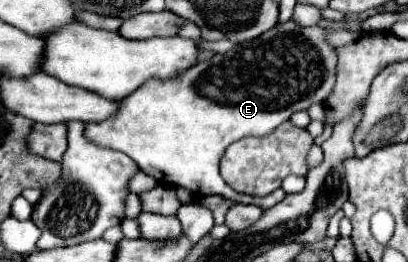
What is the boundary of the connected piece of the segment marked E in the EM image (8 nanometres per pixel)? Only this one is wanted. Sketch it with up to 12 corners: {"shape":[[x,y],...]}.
{"shape":[[276,25],[148,79],[86,139],[198,197],[270,209],[220,157],[322,103],[324,29]]}

